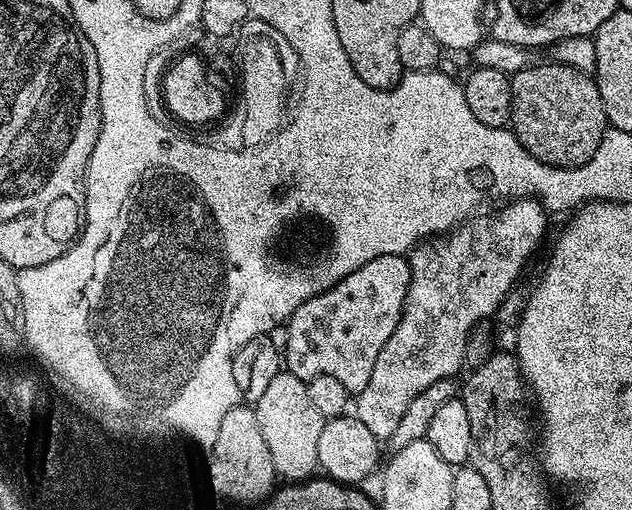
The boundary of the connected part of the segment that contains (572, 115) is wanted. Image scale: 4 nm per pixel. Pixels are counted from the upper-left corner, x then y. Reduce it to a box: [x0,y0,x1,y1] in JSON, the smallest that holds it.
[509,60,609,166]

